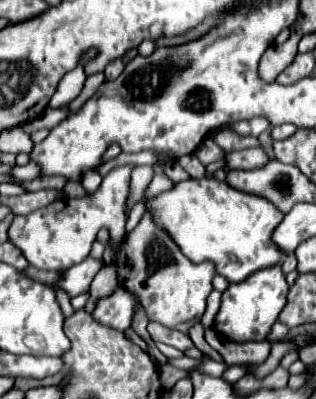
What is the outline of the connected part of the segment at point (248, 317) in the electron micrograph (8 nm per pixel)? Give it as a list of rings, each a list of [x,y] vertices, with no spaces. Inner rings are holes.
[[[273,266],[271,270],[259,270],[247,278],[247,282],[229,284],[223,292],[221,308],[215,316],[213,328],[217,334],[229,342],[251,342],[251,340],[265,340],[271,332],[271,326],[277,322],[279,312],[287,302],[287,282],[281,274],[281,266]]]

